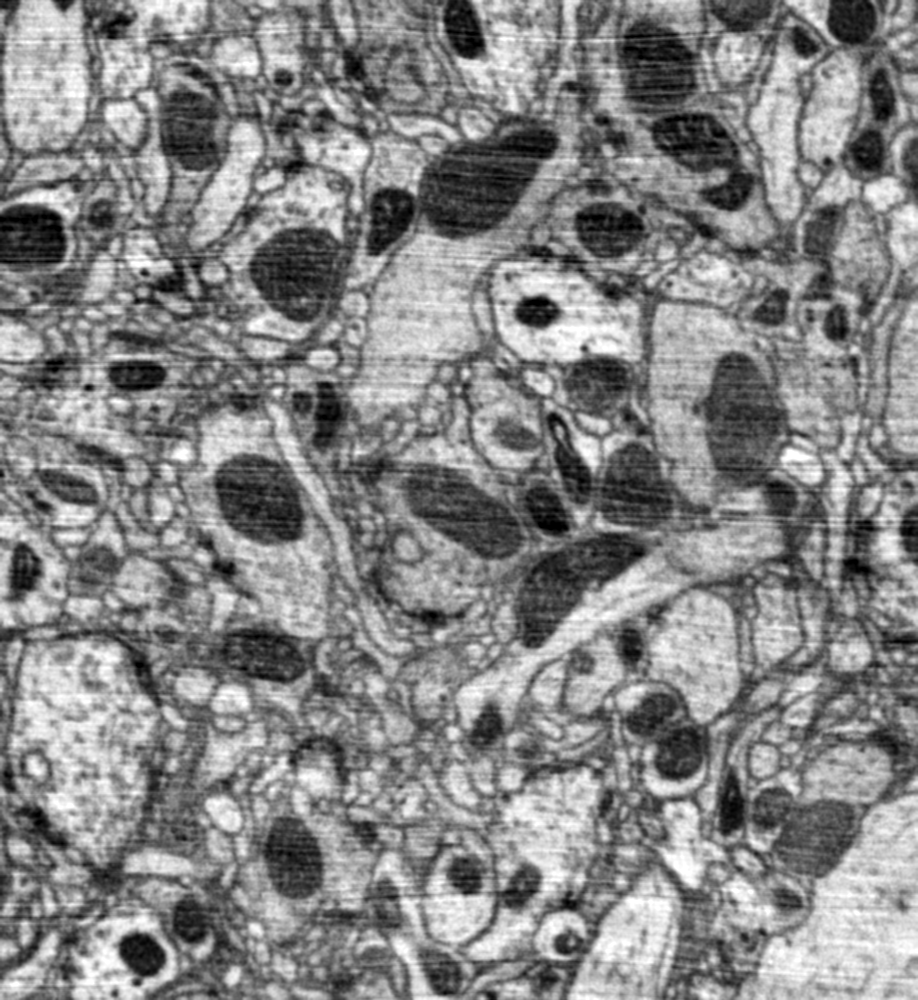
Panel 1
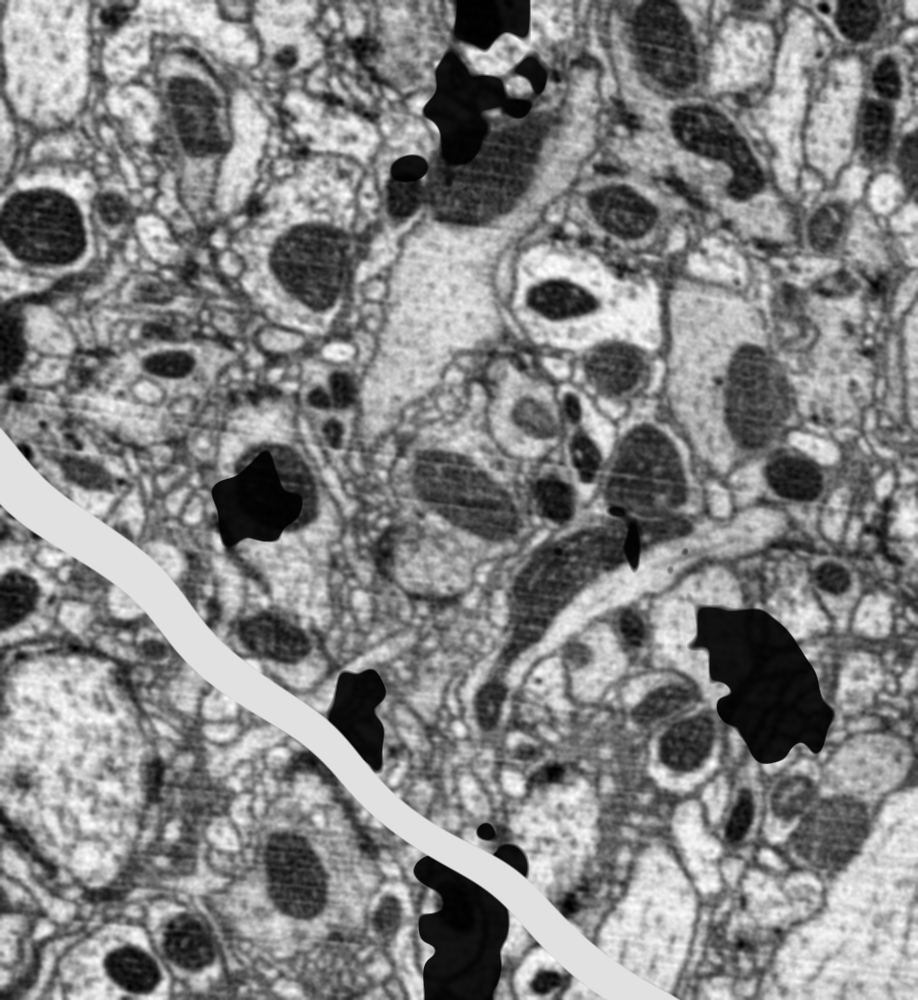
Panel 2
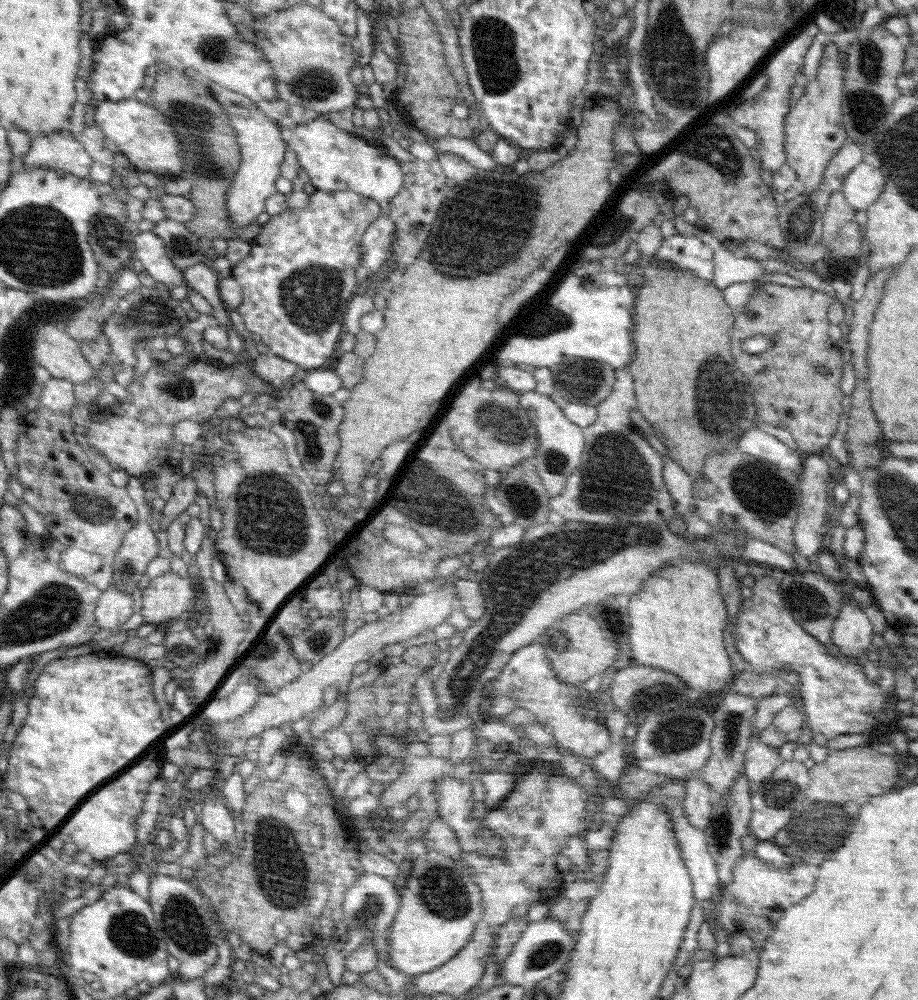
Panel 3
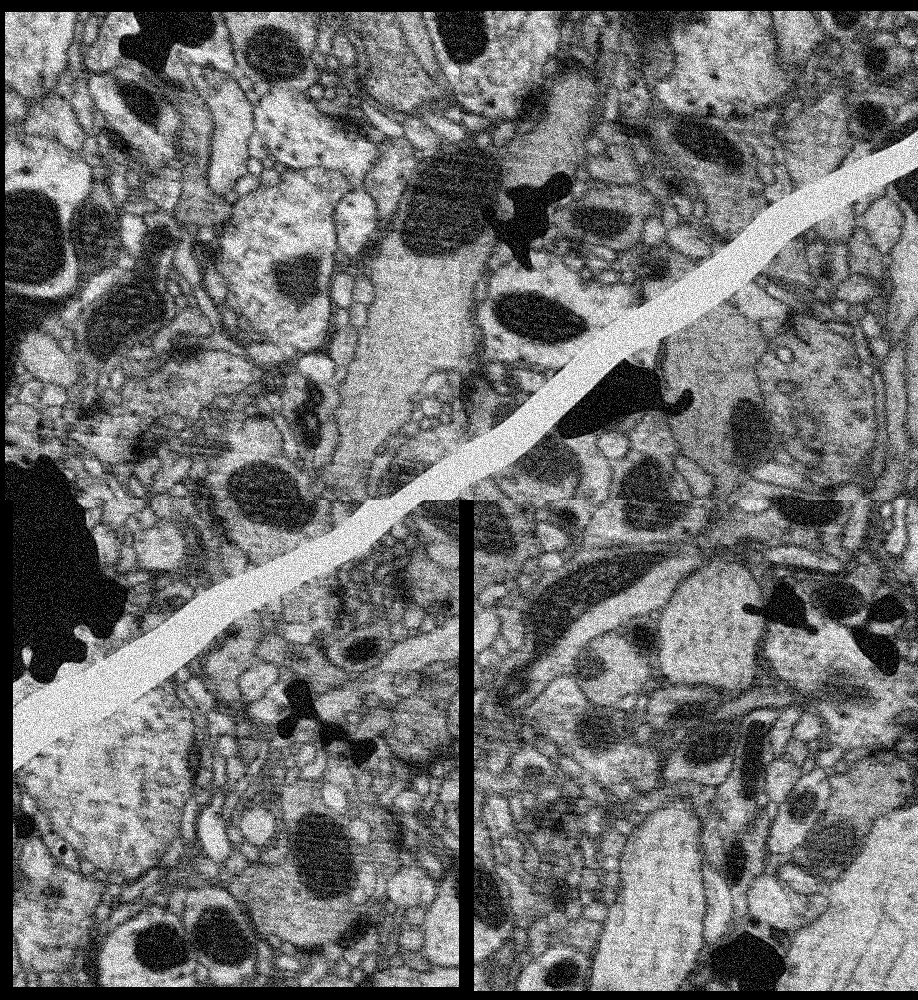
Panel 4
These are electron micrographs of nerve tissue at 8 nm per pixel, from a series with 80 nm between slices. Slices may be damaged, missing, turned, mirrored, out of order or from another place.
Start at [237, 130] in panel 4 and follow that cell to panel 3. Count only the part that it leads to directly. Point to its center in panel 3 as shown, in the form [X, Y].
[248, 200]

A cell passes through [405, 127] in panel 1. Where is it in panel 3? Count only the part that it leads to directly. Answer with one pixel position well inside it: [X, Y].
[467, 150]

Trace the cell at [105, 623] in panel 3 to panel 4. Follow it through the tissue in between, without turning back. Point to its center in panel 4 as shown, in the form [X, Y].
[103, 548]

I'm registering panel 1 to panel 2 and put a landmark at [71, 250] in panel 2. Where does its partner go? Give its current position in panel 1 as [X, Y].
[52, 261]

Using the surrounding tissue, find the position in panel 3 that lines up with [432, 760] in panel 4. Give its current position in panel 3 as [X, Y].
[390, 755]

